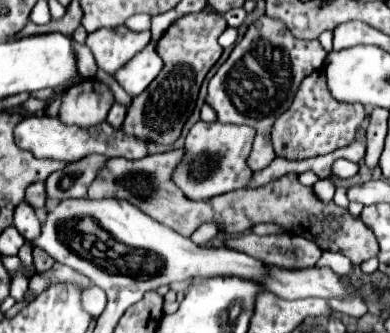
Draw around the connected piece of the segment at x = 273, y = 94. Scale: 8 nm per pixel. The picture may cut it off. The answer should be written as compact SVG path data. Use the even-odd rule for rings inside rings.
M261 16L247 28L243 40L235 44L231 56L211 78L207 104L217 112L217 122L247 124L257 130L251 156L247 158L253 172L269 166L275 158L275 150L271 146L271 126L275 124L275 118L291 106L299 82L303 82L307 74L323 68L325 56L327 52L319 40L297 40L283 26L283 22Z

